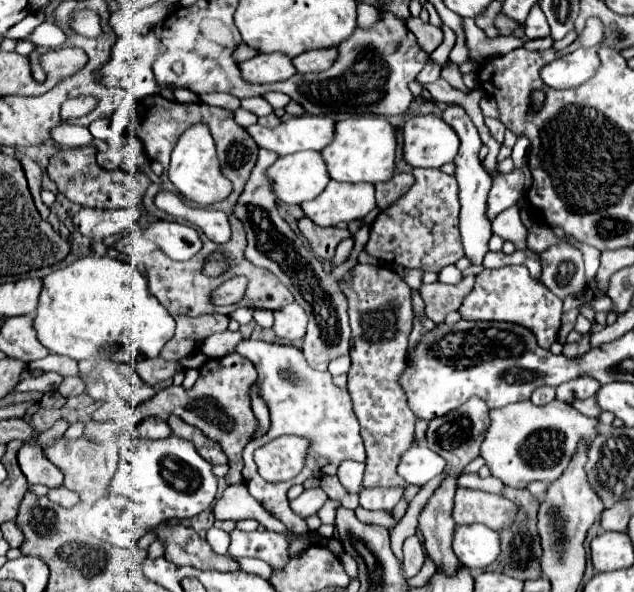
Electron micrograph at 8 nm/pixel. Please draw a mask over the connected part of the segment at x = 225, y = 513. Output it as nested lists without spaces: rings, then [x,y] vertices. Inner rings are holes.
[[[243,482],[230,485],[226,488],[221,498],[213,506],[213,516],[215,516],[215,520],[233,520],[233,522],[245,520],[245,518],[253,518],[261,526],[265,526],[267,530],[287,532],[287,528],[275,516],[271,516],[249,494],[249,490],[247,490],[247,486]]]

